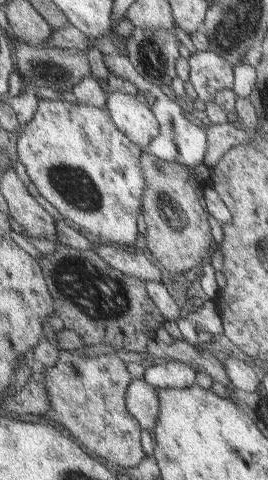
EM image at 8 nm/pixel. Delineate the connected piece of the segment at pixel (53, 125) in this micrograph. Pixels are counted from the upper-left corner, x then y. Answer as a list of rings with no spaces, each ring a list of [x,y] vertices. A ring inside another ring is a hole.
[[[41,99],[39,110],[36,117],[30,122],[22,126],[22,131],[17,136],[17,151],[20,162],[26,167],[27,174],[38,192],[64,217],[71,219],[82,230],[95,234],[99,238],[103,238],[107,242],[111,242],[113,246],[120,244],[129,246],[131,250],[140,245],[137,240],[139,238],[139,214],[141,214],[141,206],[143,206],[143,190],[146,187],[146,180],[143,178],[143,170],[141,170],[141,162],[143,149],[137,146],[121,129],[115,124],[108,108],[95,108],[85,103],[71,103],[68,101],[52,101]]]

